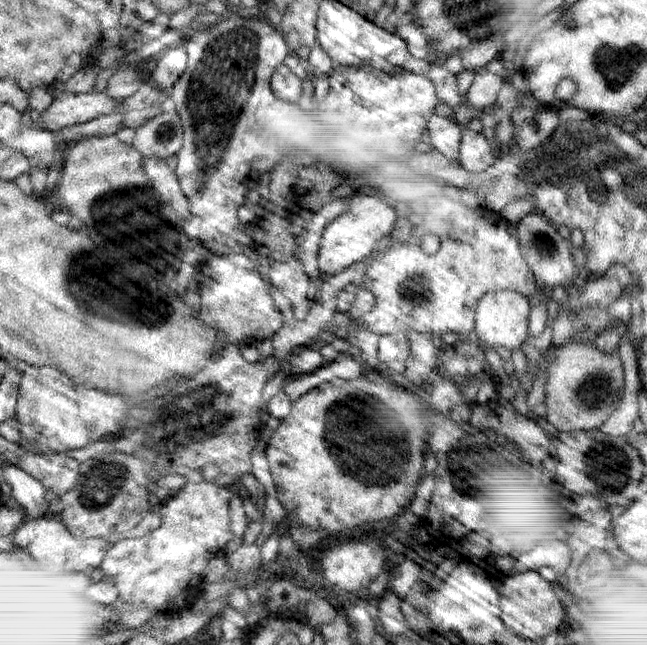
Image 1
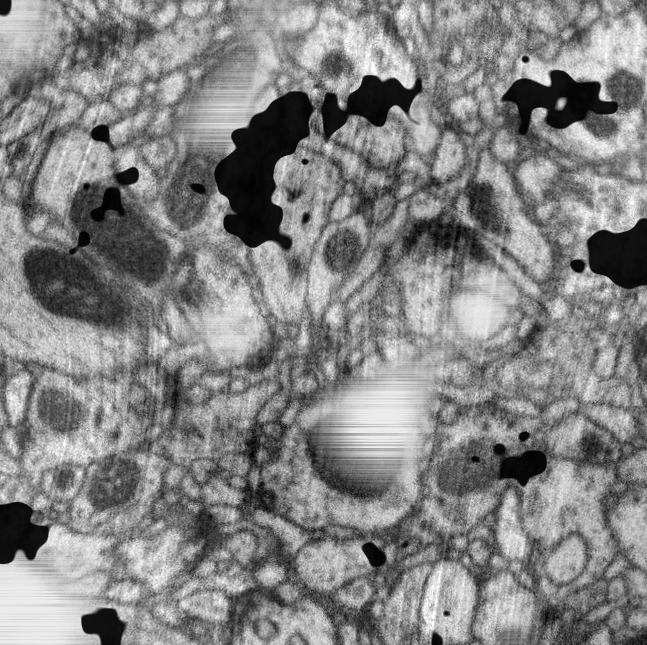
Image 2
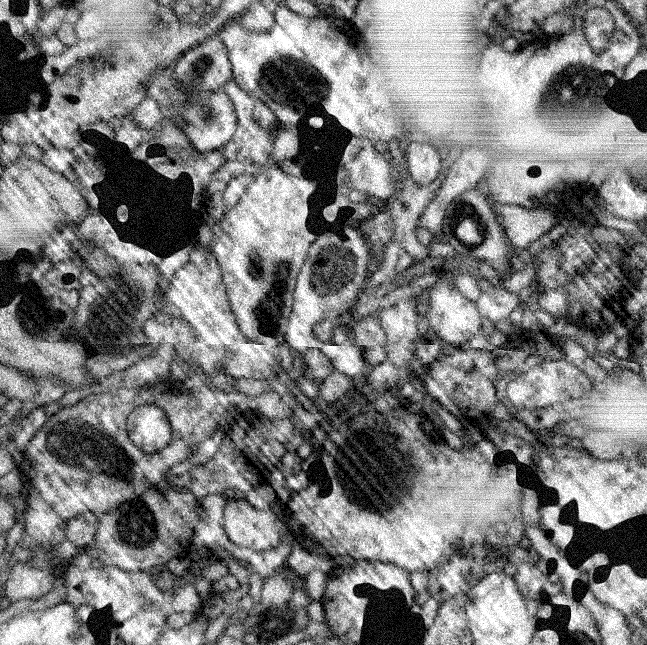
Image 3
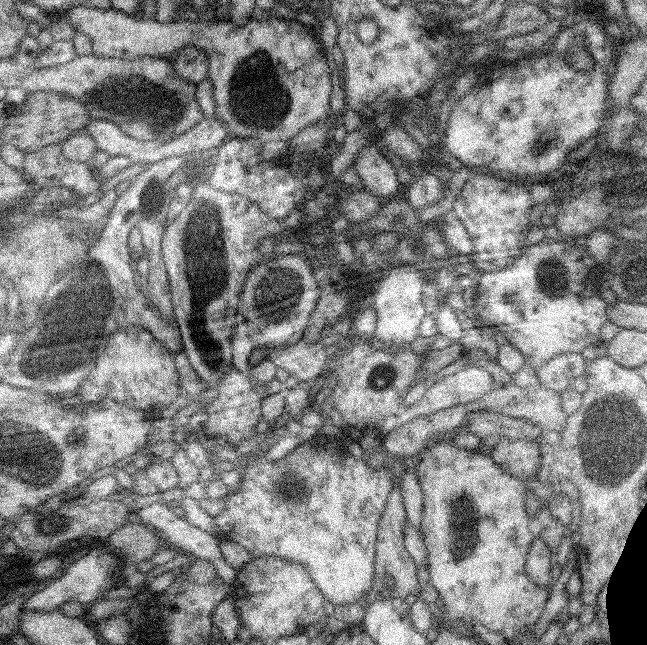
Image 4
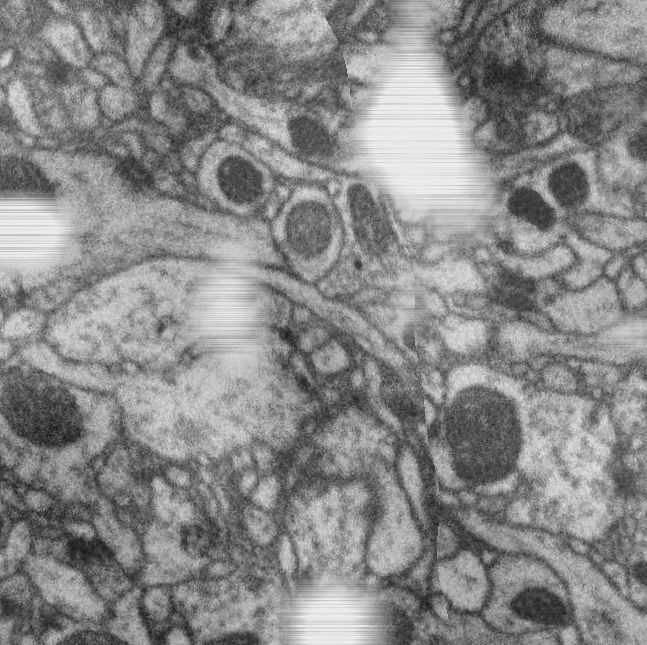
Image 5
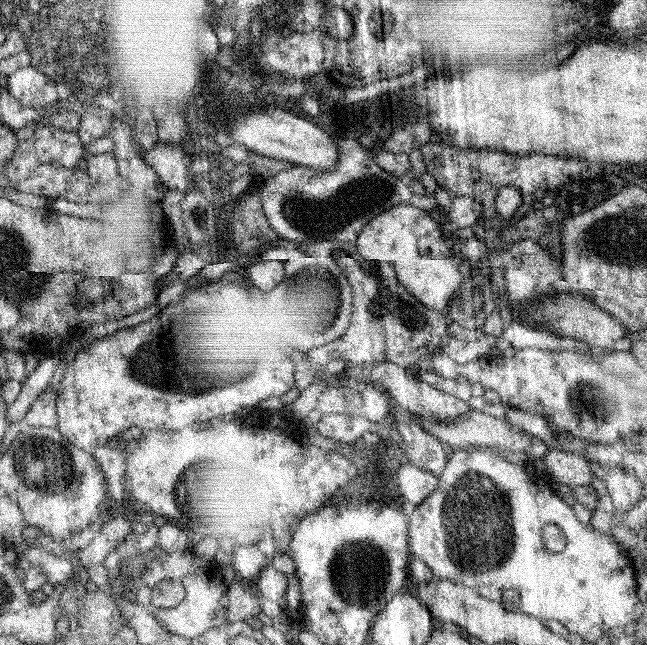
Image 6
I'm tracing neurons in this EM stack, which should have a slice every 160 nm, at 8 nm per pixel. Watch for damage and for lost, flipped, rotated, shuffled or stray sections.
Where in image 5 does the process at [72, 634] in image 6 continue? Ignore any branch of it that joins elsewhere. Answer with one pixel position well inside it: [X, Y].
[111, 580]

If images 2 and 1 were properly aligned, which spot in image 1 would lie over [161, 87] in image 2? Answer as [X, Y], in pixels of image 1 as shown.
[169, 67]

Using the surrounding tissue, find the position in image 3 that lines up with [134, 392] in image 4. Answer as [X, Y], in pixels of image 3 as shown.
[199, 369]

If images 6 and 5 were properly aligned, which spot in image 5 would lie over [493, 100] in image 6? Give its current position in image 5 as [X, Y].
[512, 5]

